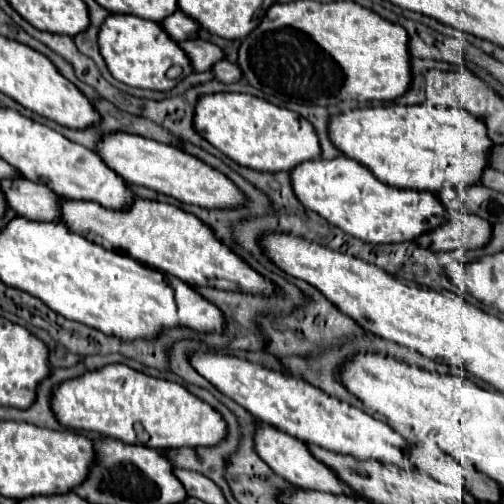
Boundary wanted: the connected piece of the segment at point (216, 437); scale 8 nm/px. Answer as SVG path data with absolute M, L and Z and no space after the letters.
M108 364L58 384L52 392L52 410L58 422L66 428L100 432L128 444L138 442L134 424L142 424L150 434L148 446L154 450L170 450L176 446L218 446L224 442L224 434L228 434L222 414L190 394L182 384L146 376L126 364Z

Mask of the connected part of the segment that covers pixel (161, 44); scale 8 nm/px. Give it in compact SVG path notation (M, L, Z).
M110 14L102 24L98 44L112 76L128 86L148 90L172 90L178 80L170 80L166 72L174 64L182 66L186 74L192 74L190 58L184 54L184 50L180 50L180 44L172 40L158 22L148 22L144 18L128 14Z

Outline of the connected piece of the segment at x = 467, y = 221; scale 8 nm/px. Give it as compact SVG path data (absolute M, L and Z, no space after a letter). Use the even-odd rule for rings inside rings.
M458 212L448 218L446 224L438 226L432 232L422 234L416 242L422 248L430 250L476 250L484 248L492 240L492 226L474 214Z

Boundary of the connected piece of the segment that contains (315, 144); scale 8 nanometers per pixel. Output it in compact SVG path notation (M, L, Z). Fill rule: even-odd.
M224 92L202 96L196 106L194 128L234 162L260 172L294 170L304 160L316 160L322 154L318 134L308 120L288 108L280 108L250 94Z

